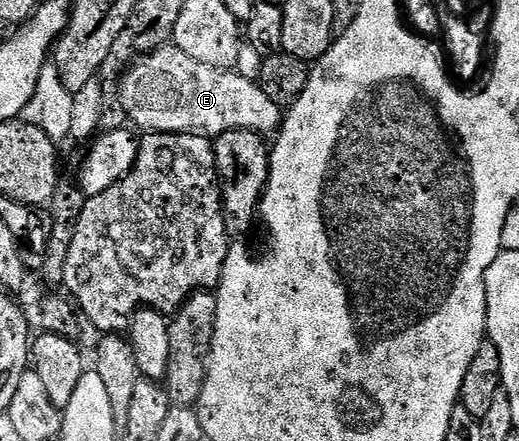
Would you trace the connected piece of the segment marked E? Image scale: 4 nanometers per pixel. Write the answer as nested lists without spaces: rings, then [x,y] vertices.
[[[171,43],[155,53],[140,57],[122,74],[118,84],[128,122],[132,126],[140,125],[147,133],[192,133],[198,137],[214,139],[234,129],[252,129],[255,133],[271,135],[285,120],[284,110],[277,103],[273,103],[269,95],[265,95],[258,80],[250,81],[230,69],[206,66],[196,59],[191,59],[185,51]]]

